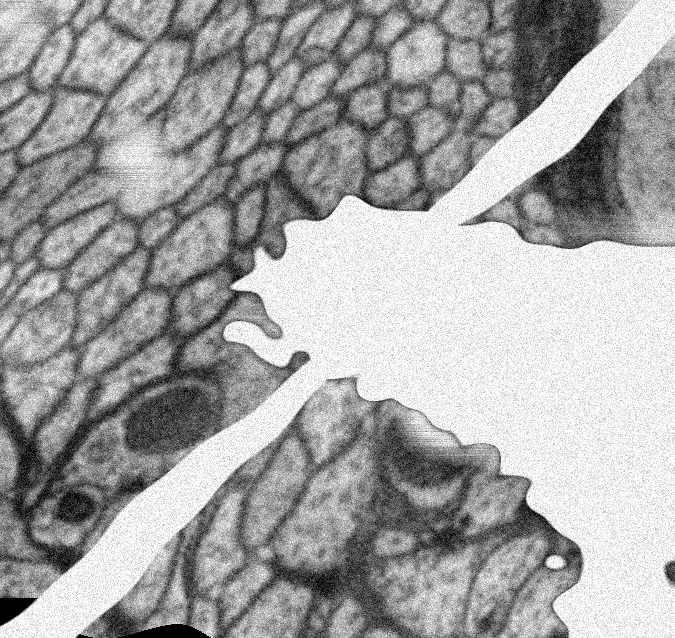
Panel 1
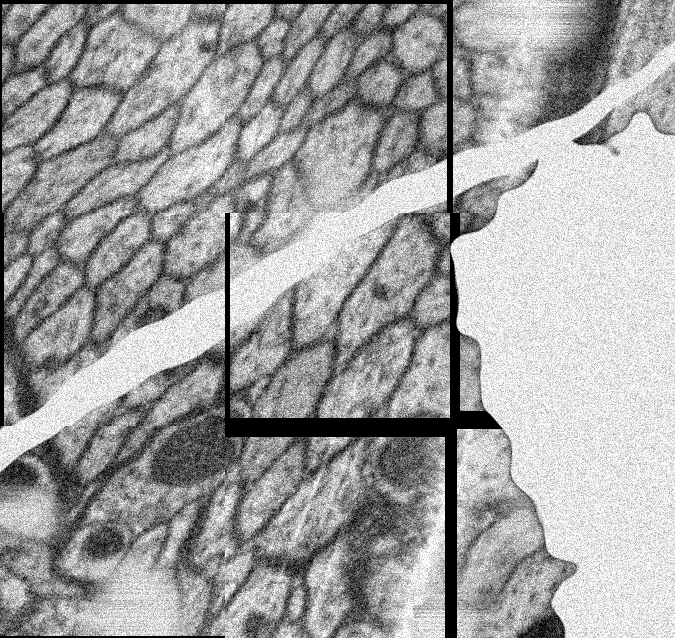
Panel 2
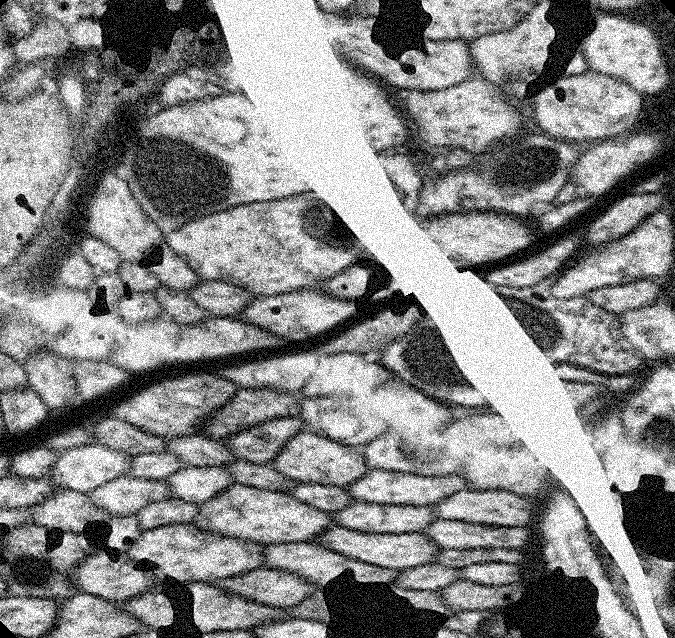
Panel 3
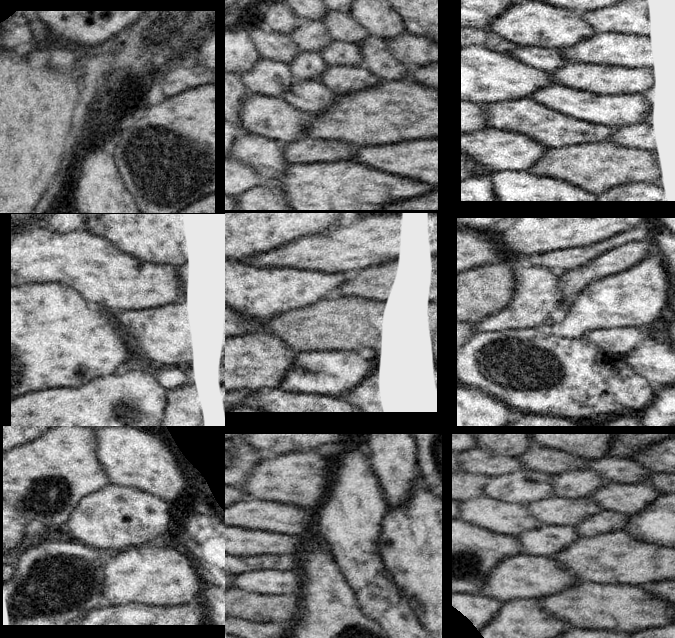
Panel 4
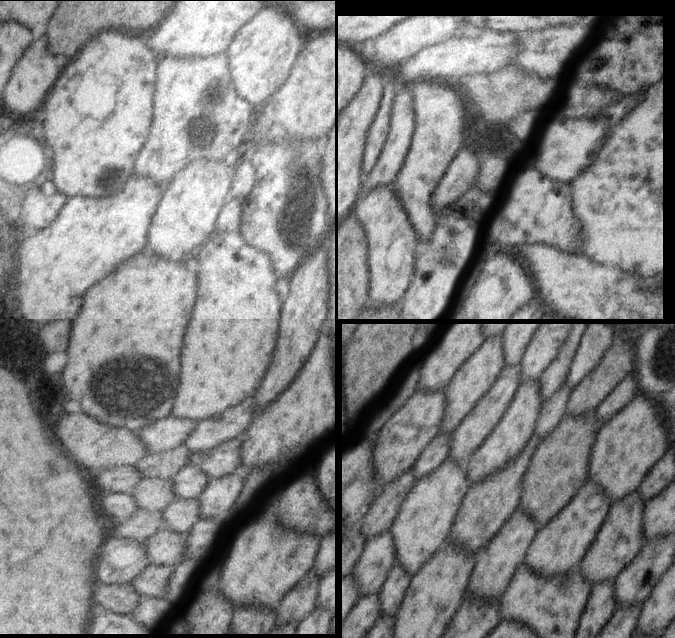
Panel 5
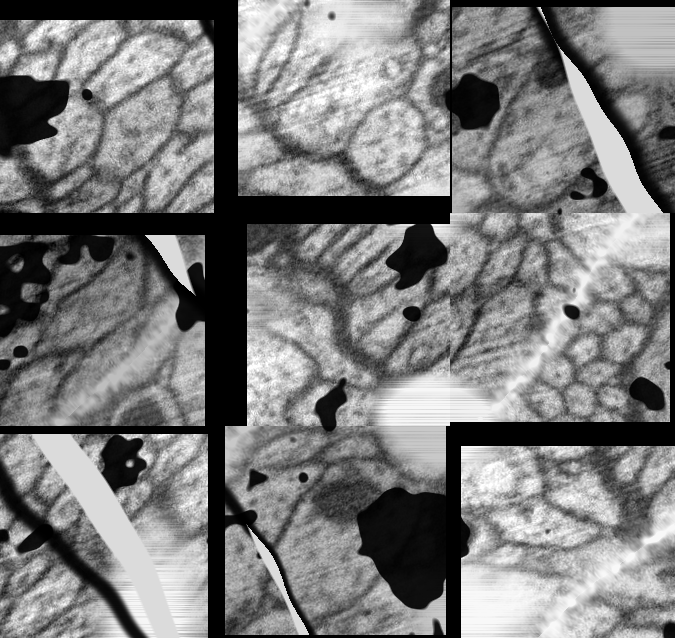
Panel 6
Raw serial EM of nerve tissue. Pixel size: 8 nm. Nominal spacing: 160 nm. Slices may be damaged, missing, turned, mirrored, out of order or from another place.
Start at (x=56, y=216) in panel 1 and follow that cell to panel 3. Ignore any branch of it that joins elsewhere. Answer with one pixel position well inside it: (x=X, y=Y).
(x=326, y=568)

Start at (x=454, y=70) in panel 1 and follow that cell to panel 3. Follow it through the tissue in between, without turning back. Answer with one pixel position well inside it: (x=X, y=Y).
(x=53, y=378)

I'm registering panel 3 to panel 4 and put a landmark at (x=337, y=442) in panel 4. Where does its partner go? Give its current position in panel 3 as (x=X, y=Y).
(x=502, y=435)

